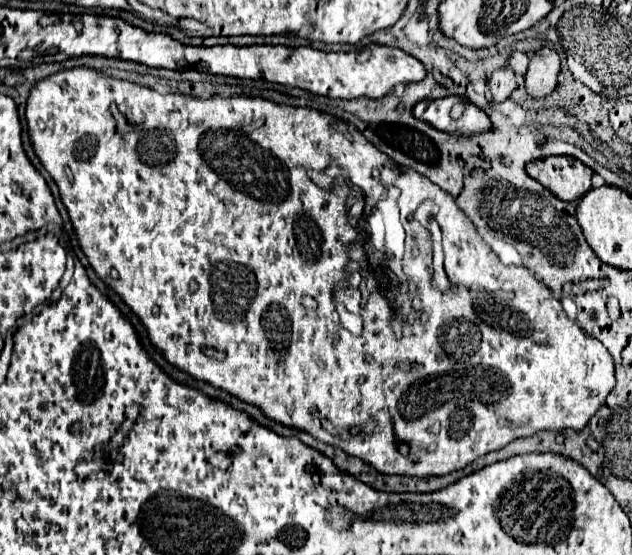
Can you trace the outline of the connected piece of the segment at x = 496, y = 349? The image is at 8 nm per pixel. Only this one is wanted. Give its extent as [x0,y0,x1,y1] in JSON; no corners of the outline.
[26,68,616,478]

